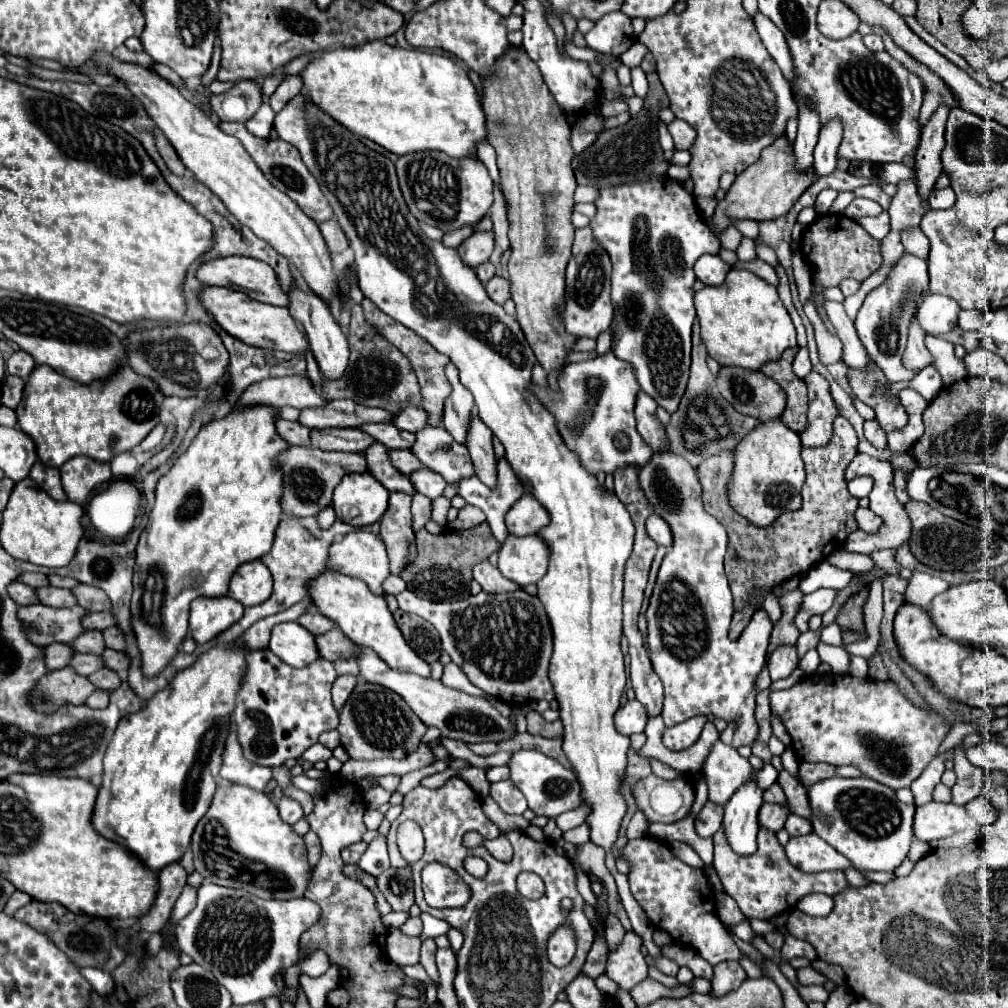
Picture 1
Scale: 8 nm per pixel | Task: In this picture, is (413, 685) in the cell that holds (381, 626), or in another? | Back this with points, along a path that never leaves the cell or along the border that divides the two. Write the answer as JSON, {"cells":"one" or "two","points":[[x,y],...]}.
{"cells":"two","points":[[357,646],[364,646],[373,649],[380,656],[380,659],[383,659],[392,669],[394,669],[394,671],[413,673],[425,678],[431,677]]}

